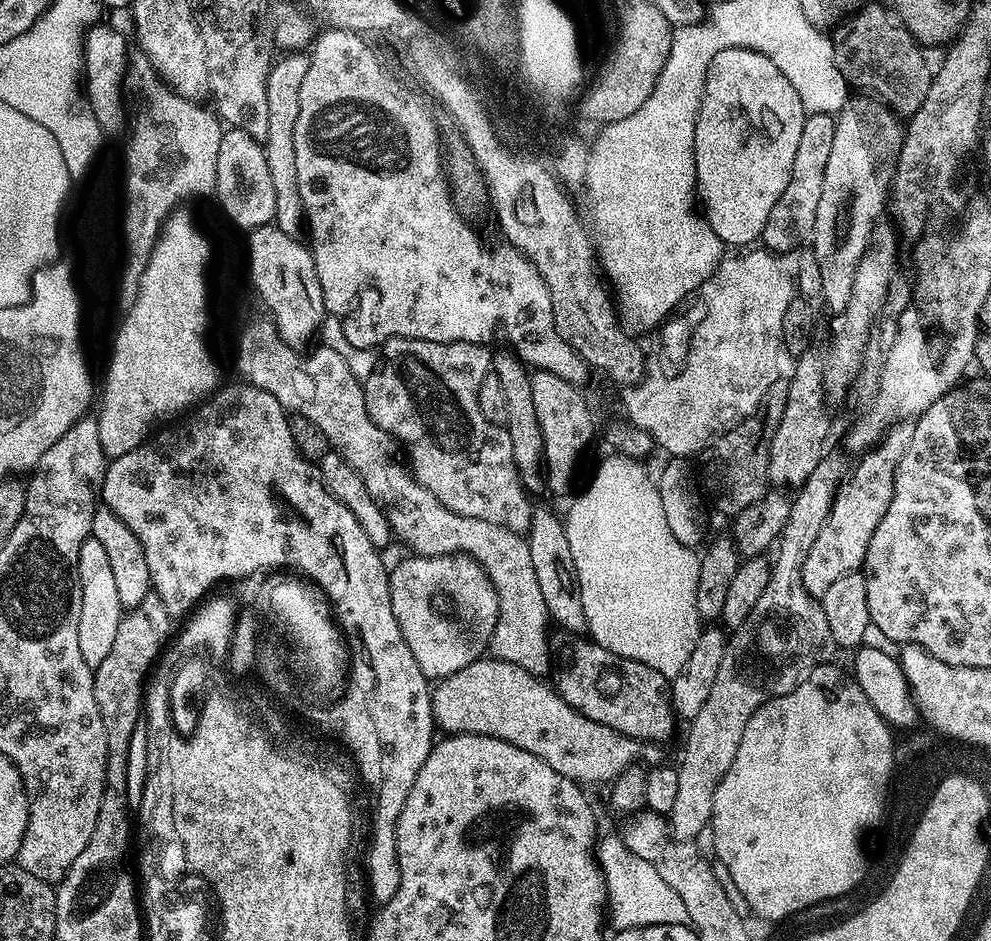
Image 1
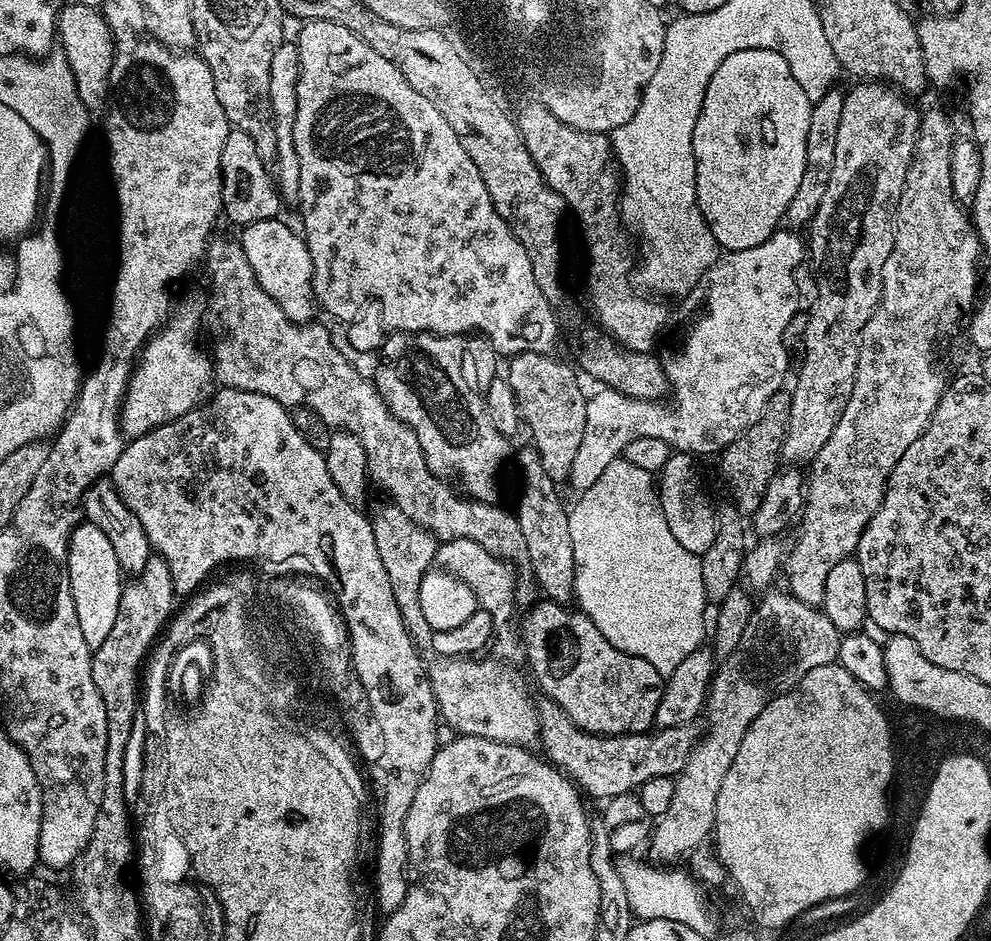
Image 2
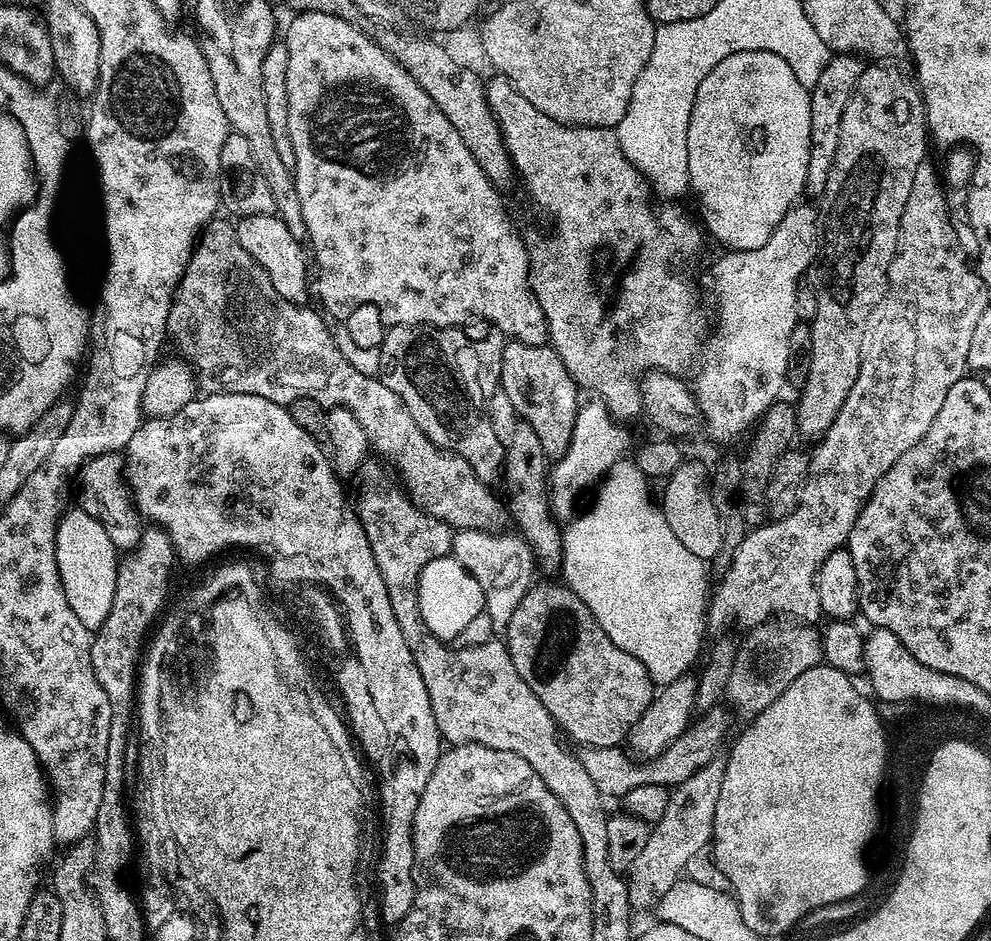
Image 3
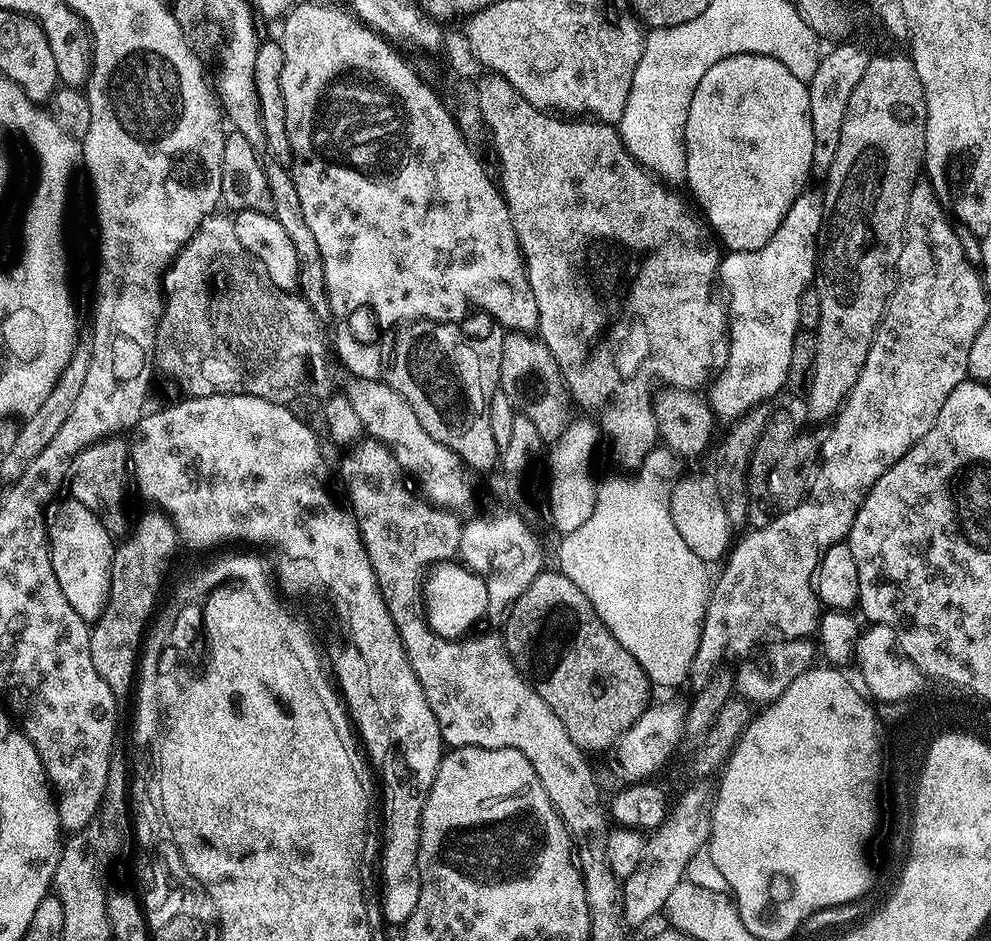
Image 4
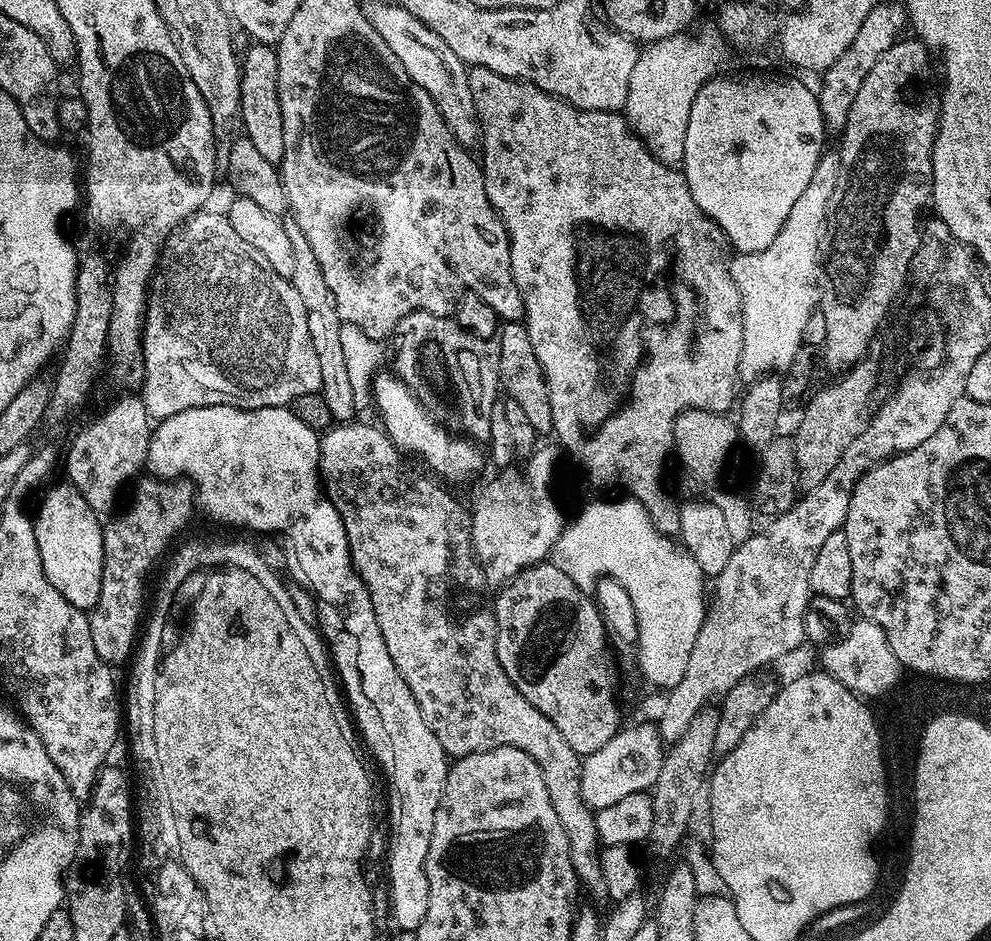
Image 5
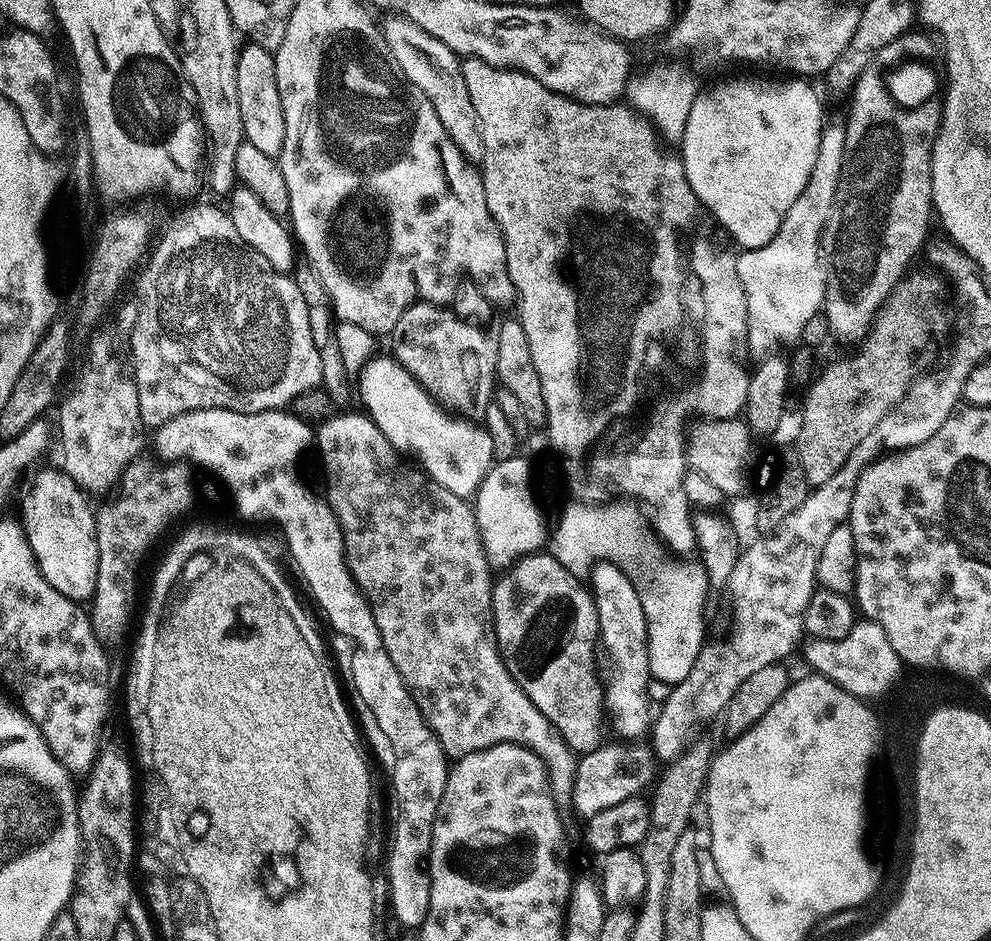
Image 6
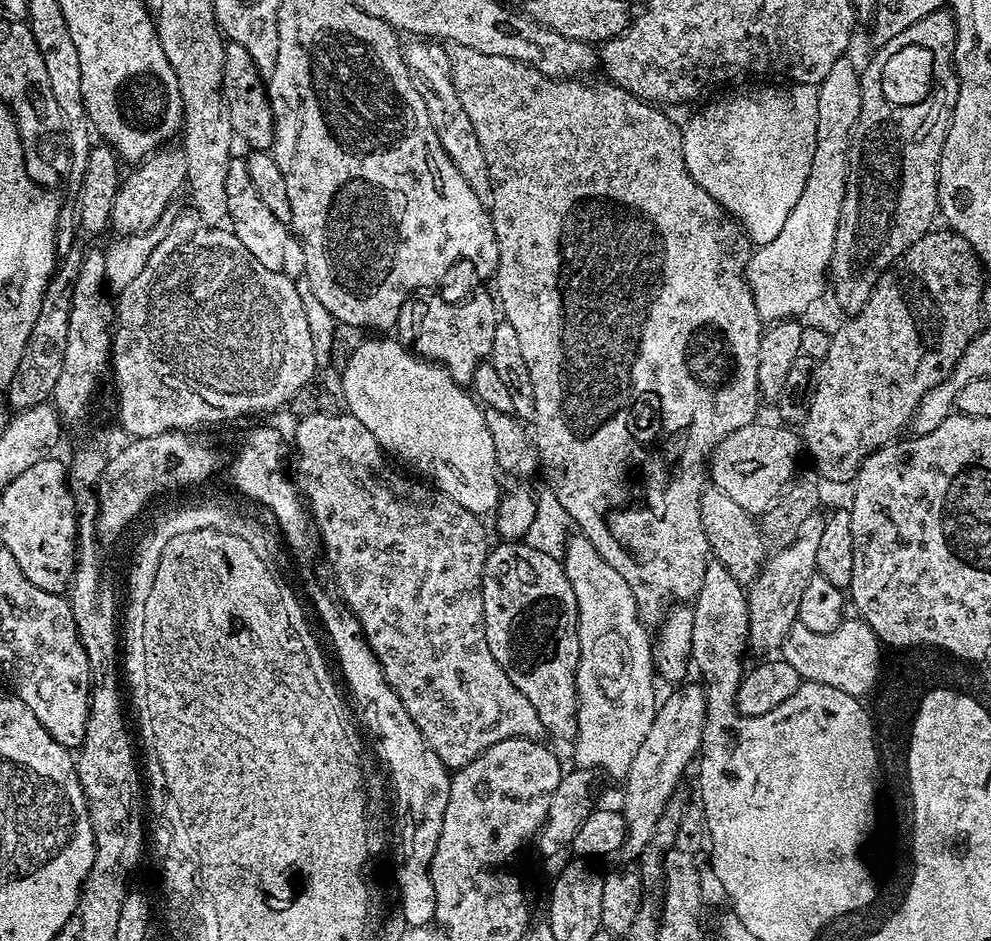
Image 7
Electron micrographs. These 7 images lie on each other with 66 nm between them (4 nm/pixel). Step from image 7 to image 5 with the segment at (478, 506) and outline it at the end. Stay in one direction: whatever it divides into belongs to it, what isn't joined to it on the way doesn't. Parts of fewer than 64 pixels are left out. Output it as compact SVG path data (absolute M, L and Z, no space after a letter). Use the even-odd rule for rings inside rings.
M391 371L383 372L373 379L370 396L371 399L376 399L376 408L384 419L382 427L393 444L405 453L413 452L414 455L421 456L433 468L431 471L437 477L445 476L440 477L445 481L453 480L456 484L464 484L471 476L478 475L480 467L486 464L486 456L481 445L471 439L461 438L443 424L439 424L418 397L403 384L399 376Z

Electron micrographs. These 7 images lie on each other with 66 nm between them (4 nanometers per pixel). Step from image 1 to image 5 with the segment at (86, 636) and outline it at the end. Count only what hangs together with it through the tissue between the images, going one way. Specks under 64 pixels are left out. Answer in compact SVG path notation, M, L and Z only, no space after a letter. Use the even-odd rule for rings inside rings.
M67 482L56 484L44 497L40 500L40 509L34 512L32 525L34 526L34 538L38 542L38 554L42 554L42 570L46 570L46 578L50 578L50 582L54 582L54 586L58 590L58 594L62 594L66 598L66 602L70 602L75 608L83 608L91 610L95 608L98 602L97 591L102 586L102 554L104 553L104 529L98 526L97 517L89 513L88 503L80 499L80 495L76 493L72 485Z

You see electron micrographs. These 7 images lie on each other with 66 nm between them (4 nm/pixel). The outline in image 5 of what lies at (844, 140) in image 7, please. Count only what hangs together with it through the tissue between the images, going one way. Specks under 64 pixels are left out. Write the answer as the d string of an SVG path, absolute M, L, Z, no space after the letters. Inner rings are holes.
M832 150L825 151L820 157L818 166L814 166L810 186L802 190L798 202L794 202L794 210L790 210L782 230L778 230L778 238L774 238L770 246L758 253L739 253L732 260L732 277L738 286L744 311L744 345L740 359L741 381L753 382L762 376L776 374L788 368L790 362L794 362L794 354L798 354L803 344L802 334L806 320L818 308L822 295L822 241L826 236L830 201L834 198L834 190L838 186L839 173L839 155Z

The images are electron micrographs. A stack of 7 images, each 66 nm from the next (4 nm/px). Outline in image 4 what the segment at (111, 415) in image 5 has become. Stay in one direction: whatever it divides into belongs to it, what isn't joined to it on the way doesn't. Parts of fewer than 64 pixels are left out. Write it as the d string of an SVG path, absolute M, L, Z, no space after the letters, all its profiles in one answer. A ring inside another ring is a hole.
M113 434L86 446L72 460L66 481L67 491L72 491L69 492L71 499L78 501L81 508L85 508L89 514L95 516L105 533L116 538L123 537L130 528L130 520L124 517L124 487L130 484L130 444L127 439L124 441L124 438L123 435Z

